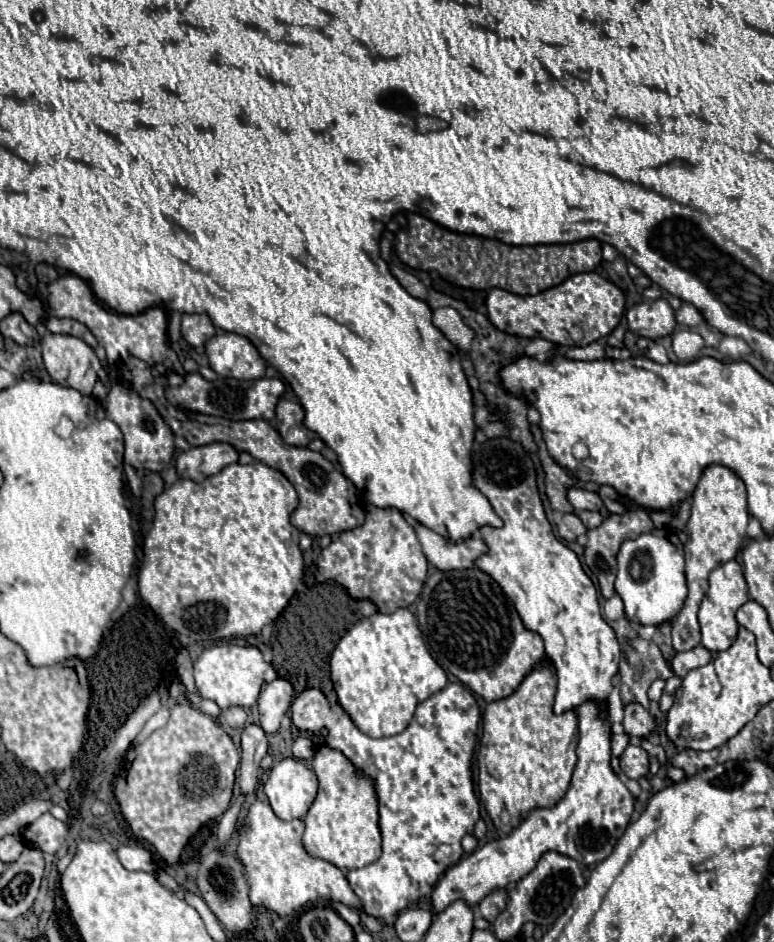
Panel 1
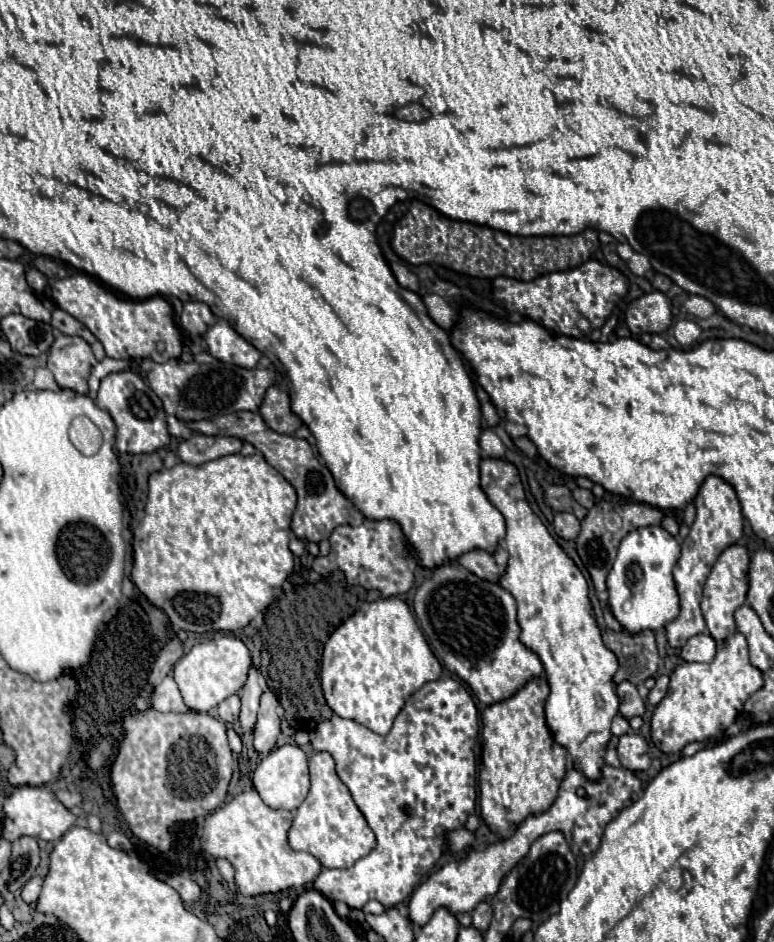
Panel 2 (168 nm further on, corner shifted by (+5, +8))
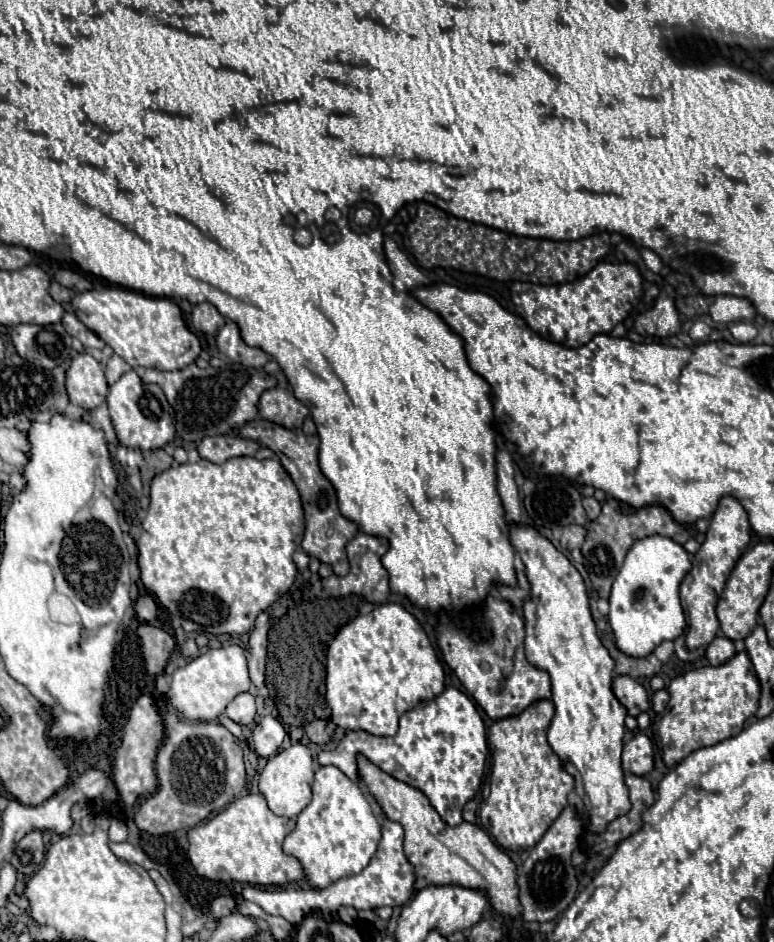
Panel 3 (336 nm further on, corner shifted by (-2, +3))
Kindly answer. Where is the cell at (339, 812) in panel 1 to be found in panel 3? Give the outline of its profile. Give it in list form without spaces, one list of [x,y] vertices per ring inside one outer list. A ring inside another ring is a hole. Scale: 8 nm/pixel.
[[[319,766],[315,772],[315,782],[313,782],[313,800],[311,804],[297,816],[297,828],[285,838],[283,842],[283,852],[295,856],[305,870],[305,880],[313,888],[327,888],[339,878],[355,876],[359,874],[371,860],[371,856],[377,850],[377,844],[381,840],[381,824],[377,816],[371,810],[369,800],[361,792],[359,784],[349,780],[339,768],[335,766]]]

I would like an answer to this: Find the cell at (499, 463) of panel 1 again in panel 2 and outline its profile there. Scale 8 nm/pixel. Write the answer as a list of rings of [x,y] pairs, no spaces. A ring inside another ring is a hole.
[[[484,459],[480,465],[480,471],[482,471],[482,489],[486,491],[490,503],[498,507],[498,511],[506,519],[504,543],[510,553],[510,561],[508,561],[504,577],[500,579],[500,585],[508,593],[512,593],[512,597],[516,599],[518,623],[522,629],[520,641],[540,657],[546,671],[548,685],[550,685],[550,695],[546,699],[548,729],[554,741],[570,753],[574,767],[580,769],[586,779],[598,781],[602,777],[604,753],[606,753],[608,741],[612,739],[610,723],[618,715],[618,705],[620,705],[618,695],[614,693],[614,681],[612,681],[618,669],[616,655],[604,647],[596,619],[590,615],[588,583],[584,575],[578,571],[574,561],[560,549],[560,545],[550,537],[548,529],[530,509],[516,467],[508,463],[506,459]]]

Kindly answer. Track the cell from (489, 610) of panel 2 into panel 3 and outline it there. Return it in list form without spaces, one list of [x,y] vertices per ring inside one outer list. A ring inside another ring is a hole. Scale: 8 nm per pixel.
[[[489,594],[483,602],[465,610],[441,608],[435,630],[445,662],[491,720],[517,716],[533,702],[551,698],[549,674],[525,658],[523,616],[507,600]]]

